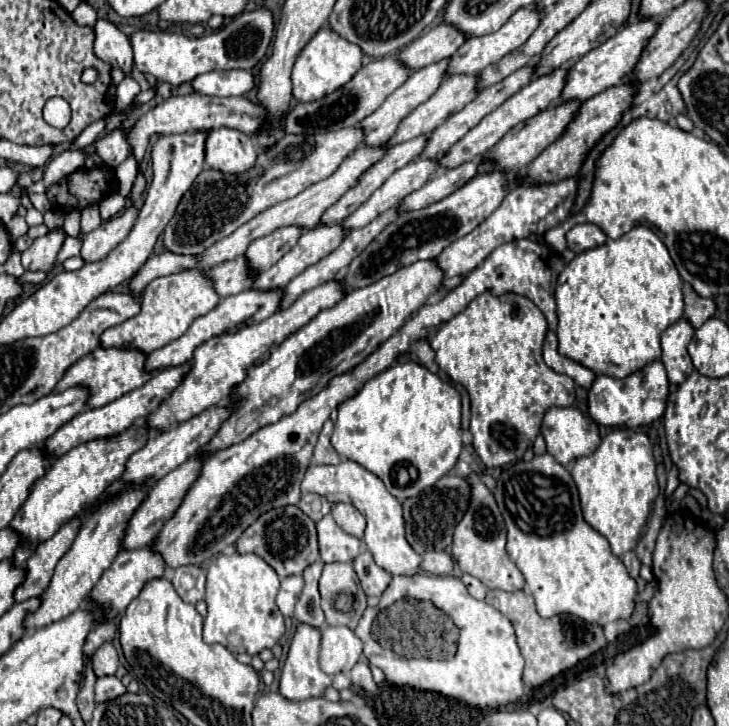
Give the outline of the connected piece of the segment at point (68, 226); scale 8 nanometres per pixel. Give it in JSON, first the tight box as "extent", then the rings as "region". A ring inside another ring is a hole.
{"extent":[63,212,83,238],"region":[[[67,212],[67,218],[65,218],[65,224],[63,224],[63,228],[67,230],[67,234],[71,236],[71,238],[83,238],[83,234],[81,234],[81,224],[79,224],[79,212]]]}

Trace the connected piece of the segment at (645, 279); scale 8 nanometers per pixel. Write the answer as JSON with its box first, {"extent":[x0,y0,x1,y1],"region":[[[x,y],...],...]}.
{"extent":[557,226,683,378],"region":[[[635,226],[617,240],[607,240],[605,246],[585,250],[575,256],[559,274],[557,298],[558,351],[563,356],[583,364],[597,376],[627,378],[645,364],[661,356],[661,332],[683,316],[683,280],[659,236],[647,226]]]}

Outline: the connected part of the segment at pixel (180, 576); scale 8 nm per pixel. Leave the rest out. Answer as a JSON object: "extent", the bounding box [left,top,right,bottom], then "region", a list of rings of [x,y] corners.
{"extent":[171,566,206,604],"region":[[[179,566],[175,570],[175,576],[171,578],[177,594],[181,596],[183,602],[187,604],[197,604],[199,600],[205,598],[206,574],[199,566]]]}

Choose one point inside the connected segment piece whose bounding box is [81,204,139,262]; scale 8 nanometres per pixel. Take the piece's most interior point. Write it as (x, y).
(97, 244)

